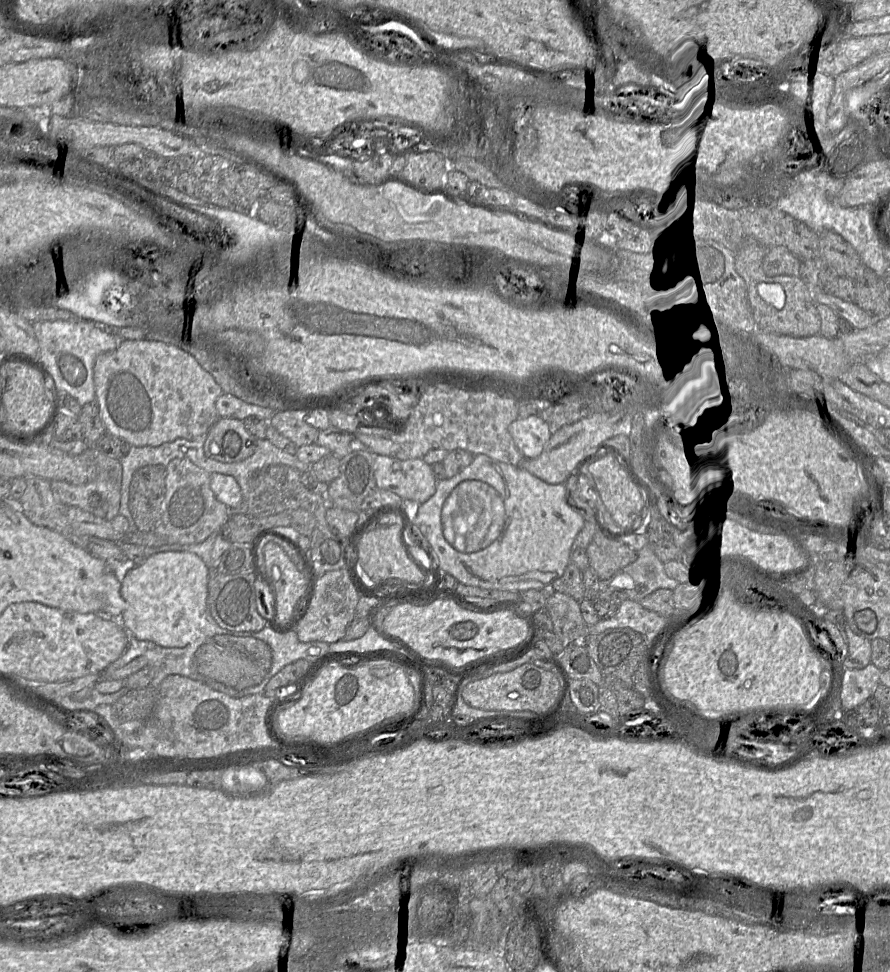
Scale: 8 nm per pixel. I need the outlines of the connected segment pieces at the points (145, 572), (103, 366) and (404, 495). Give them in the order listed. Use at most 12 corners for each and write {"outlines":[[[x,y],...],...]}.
{"outlines":[[[187,551],[121,570],[122,626],[183,648],[203,632],[209,568]],[[123,340],[94,364],[106,431],[196,439],[223,390],[196,352]],[[374,455],[376,487],[423,503],[437,479],[423,458]]]}

